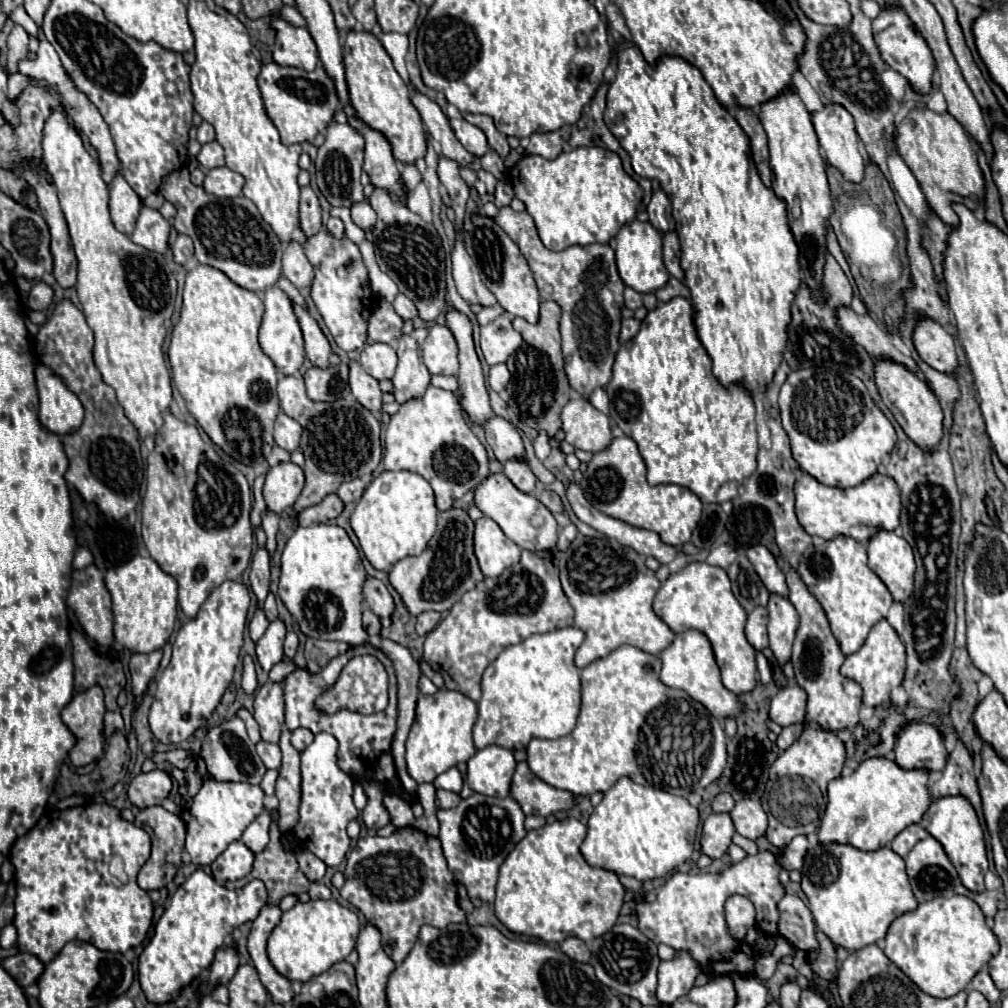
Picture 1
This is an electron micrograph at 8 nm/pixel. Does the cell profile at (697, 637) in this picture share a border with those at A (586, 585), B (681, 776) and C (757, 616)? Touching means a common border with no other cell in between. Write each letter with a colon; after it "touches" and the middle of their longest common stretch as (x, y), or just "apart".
A: touches (667, 645)
B: touches (685, 692)
C: apart

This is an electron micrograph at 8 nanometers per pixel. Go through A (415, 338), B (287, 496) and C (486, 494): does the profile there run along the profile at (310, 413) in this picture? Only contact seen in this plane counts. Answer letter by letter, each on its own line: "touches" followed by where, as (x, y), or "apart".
A: apart
B: touches (301, 489)
C: apart

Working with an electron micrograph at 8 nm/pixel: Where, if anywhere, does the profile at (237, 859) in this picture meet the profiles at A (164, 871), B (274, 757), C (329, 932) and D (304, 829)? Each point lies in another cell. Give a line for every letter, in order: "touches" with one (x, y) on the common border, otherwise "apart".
A: apart
B: apart
C: apart
D: apart

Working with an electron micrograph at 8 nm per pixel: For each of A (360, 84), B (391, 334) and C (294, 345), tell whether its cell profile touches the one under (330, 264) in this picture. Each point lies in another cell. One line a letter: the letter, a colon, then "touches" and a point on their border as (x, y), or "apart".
A: apart
B: touches (366, 324)
C: apart

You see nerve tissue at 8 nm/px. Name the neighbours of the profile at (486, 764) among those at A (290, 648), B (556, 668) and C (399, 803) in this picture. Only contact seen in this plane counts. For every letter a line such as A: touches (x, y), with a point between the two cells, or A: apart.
A: apart
B: touches (496, 744)
C: apart

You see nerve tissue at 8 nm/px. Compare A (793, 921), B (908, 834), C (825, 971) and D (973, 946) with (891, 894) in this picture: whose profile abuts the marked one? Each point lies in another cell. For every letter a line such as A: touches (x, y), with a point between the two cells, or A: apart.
A: touches (810, 910)
B: touches (896, 852)
C: touches (827, 937)
D: touches (897, 917)

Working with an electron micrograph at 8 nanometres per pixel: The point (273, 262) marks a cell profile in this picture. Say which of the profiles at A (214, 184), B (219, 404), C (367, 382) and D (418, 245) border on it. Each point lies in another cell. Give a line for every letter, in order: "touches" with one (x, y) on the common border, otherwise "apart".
A: touches (218, 196)
B: touches (229, 277)
C: apart
D: apart

